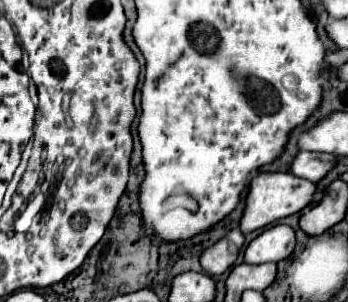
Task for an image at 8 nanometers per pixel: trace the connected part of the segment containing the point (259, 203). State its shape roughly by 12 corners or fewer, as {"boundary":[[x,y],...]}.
{"boundary":[[286,172],[250,182],[244,234],[300,212],[316,184]]}

